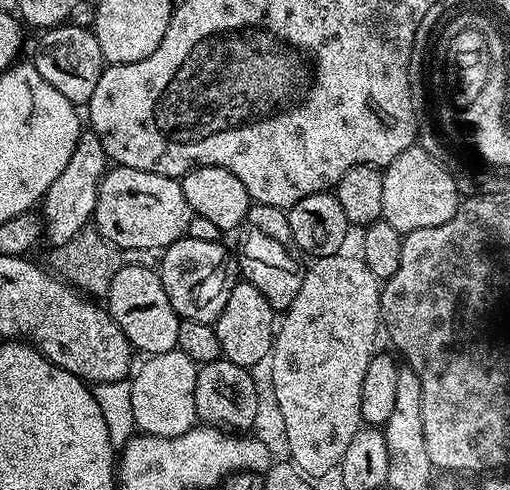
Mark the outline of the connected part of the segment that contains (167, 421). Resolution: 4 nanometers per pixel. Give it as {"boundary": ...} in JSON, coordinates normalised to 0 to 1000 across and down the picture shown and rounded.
{"boundary":[[[347,714],[288,727],[282,743],[255,769],[257,818],[267,876],[275,884],[316,894],[347,894],[384,871],[386,851],[378,796],[386,788],[386,745]]]}

